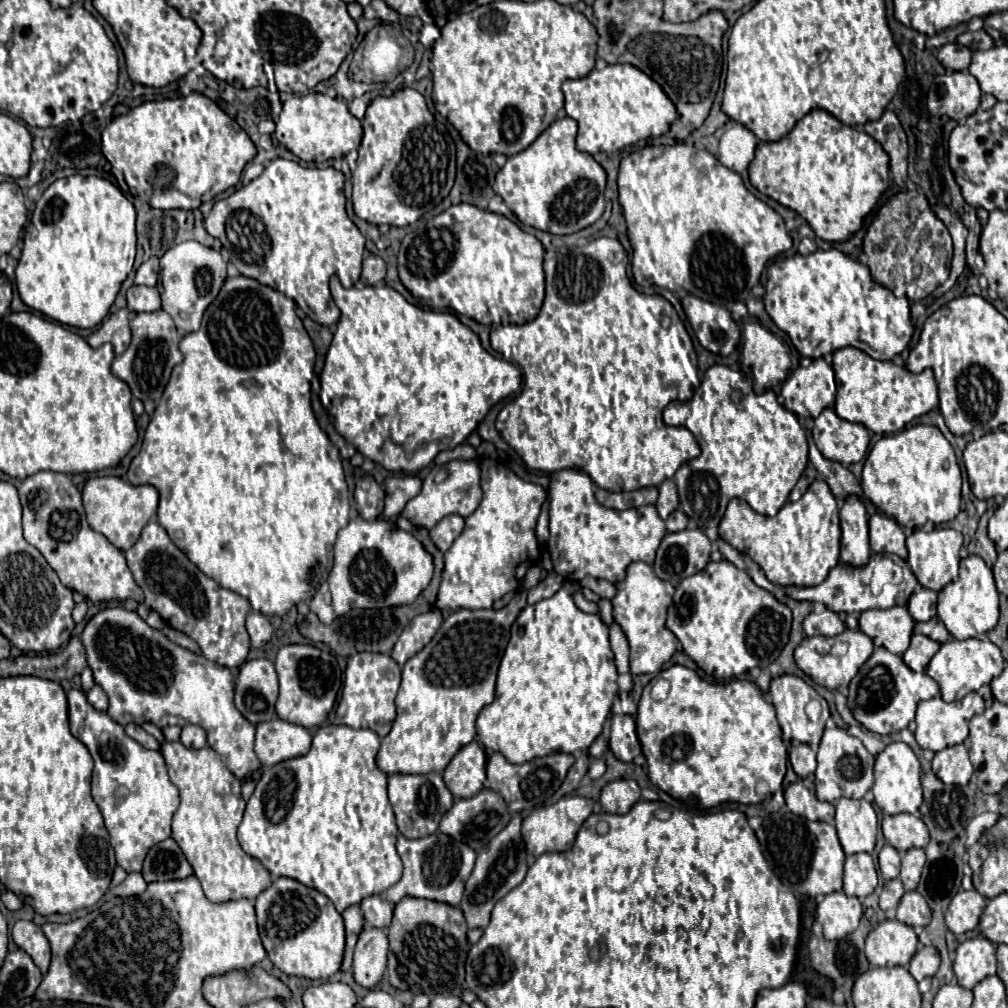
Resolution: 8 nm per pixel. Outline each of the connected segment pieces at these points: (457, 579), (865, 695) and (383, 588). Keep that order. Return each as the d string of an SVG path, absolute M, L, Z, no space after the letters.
M482 458L482 502L474 510L472 516L466 518L464 532L452 542L452 548L444 552L444 570L442 570L442 584L438 590L436 606L440 610L458 610L458 608L492 608L494 600L502 598L510 590L520 590L524 582L524 574L528 568L540 558L538 540L534 534L536 520L540 514L540 506L546 500L546 492L542 486L534 482L526 482L518 478L510 468L500 464L492 458Z
M876 648L872 656L864 662L860 672L850 682L848 708L854 718L874 734L892 734L910 724L914 720L916 704L920 700L934 698L940 692L938 684L928 674L912 672L902 656L888 652L886 648Z
M358 516L338 532L334 546L334 568L328 580L316 590L310 610L318 614L324 624L330 624L334 618L350 612L352 608L412 604L430 584L432 572L432 556L410 532L400 530L384 518L368 522Z

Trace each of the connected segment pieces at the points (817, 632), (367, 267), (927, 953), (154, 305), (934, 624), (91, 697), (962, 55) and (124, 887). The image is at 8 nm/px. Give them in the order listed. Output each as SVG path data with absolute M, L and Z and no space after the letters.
M832 610L812 612L804 618L804 632L806 636L838 636L846 630L842 618Z
M368 254L362 262L362 282L364 284L376 284L380 280L384 280L386 276L386 264L380 256L374 256L374 254Z
M922 946L910 962L910 974L920 982L926 976L934 976L938 966L940 966L938 950L934 946Z
M132 286L128 290L128 308L134 312L154 312L160 310L160 294L150 286Z
M930 618L928 622L916 622L914 632L916 634L924 634L924 636L936 640L936 642L946 642L948 636L950 636L946 626L940 622L940 618Z
M94 686L94 688L86 694L86 698L88 698L88 702L90 702L96 710L106 712L106 708L108 708L108 696L106 696L106 692L104 692L100 686Z
M944 44L938 50L938 60L948 70L966 70L970 66L972 50L960 44Z
M130 872L122 884L118 884L118 886L112 888L112 894L126 898L126 896L138 896L144 890L146 890L146 882L140 876L140 872Z

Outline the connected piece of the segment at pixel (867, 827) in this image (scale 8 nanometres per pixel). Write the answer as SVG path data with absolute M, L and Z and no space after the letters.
M840 798L836 802L834 822L838 830L838 840L846 856L874 850L876 832L878 832L878 816L870 802L866 802L864 798L860 800Z

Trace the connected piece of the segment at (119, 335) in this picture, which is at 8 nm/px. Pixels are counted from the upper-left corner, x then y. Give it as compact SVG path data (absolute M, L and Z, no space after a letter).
M120 308L118 312L104 318L100 328L96 328L90 334L88 344L92 348L98 348L98 346L110 342L114 346L116 356L120 356L130 344L130 318L128 318L128 314L130 314L128 308Z

